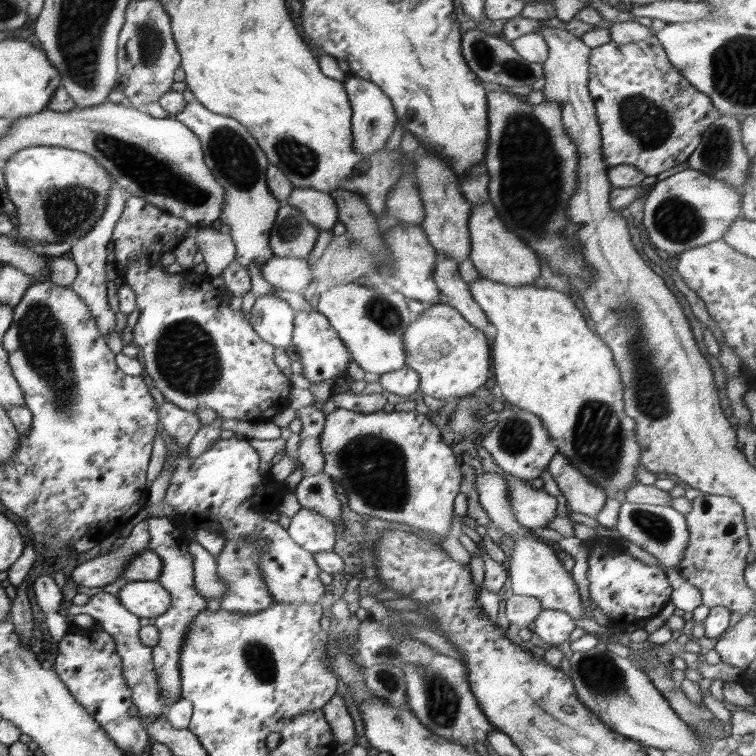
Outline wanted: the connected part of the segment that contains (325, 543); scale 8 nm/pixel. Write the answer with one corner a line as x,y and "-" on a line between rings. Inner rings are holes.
302,507
292,517
287,531
298,546
312,554
332,551
336,544
334,524
310,508

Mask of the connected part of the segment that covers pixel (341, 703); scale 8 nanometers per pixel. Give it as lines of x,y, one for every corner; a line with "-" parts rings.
336,693
333,698
322,708
326,721
330,724
332,737
339,745
353,742
355,737
354,722
346,708
344,696

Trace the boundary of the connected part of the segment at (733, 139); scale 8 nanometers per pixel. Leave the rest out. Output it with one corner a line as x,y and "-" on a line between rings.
720,115
706,129
700,144
692,151
687,162
690,169
706,173
706,175
716,179
722,179
728,185
744,192
744,179
746,179
746,171
749,169
750,160
744,144
742,144
741,121
739,117

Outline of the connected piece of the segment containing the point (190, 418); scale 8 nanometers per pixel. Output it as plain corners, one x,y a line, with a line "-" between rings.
166,400
157,409
159,410
162,426
164,426
168,436
172,438
172,441
180,443
182,448
187,449
190,446
192,437
203,425
198,414
182,409

